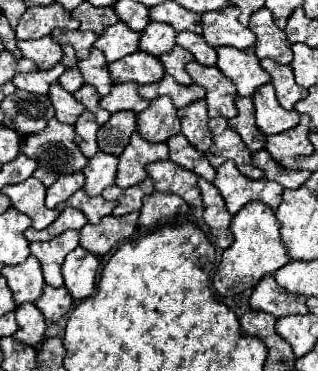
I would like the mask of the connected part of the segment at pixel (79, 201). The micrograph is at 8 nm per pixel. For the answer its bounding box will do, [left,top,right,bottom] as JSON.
[58,190,114,224]

